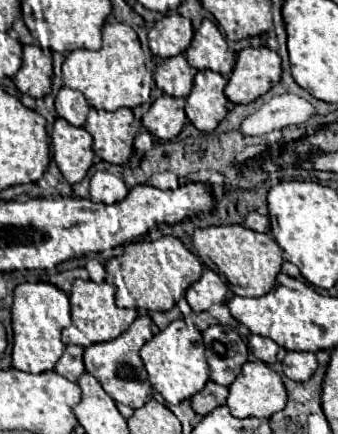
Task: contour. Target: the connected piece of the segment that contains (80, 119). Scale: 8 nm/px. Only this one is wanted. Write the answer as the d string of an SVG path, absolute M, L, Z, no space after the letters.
M61 87L59 95L55 97L55 109L57 109L59 117L67 119L75 127L83 127L87 113L89 113L89 105L87 105L83 93L69 89L69 87Z

